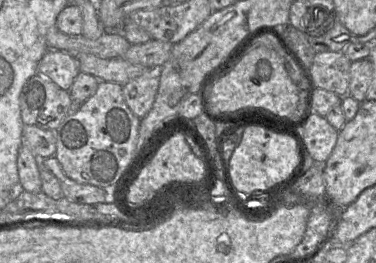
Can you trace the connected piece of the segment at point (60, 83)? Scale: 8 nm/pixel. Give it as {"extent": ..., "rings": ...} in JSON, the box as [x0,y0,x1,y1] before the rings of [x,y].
{"extent":[37,49,79,91],"rings":[[[48,49],[37,66],[37,72],[55,83],[59,88],[69,91],[79,74],[77,60],[70,54]]]}

